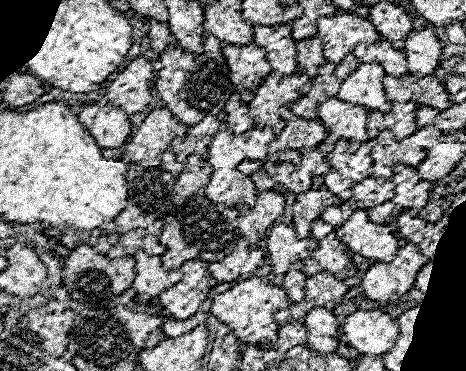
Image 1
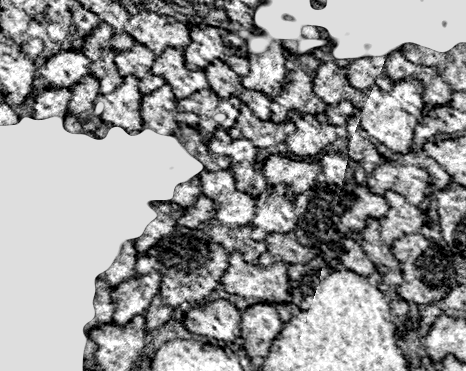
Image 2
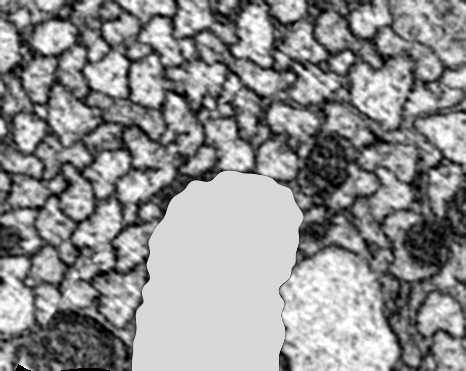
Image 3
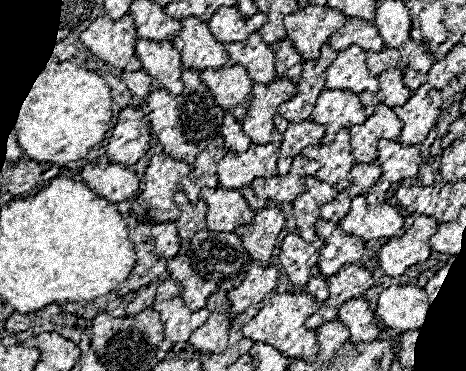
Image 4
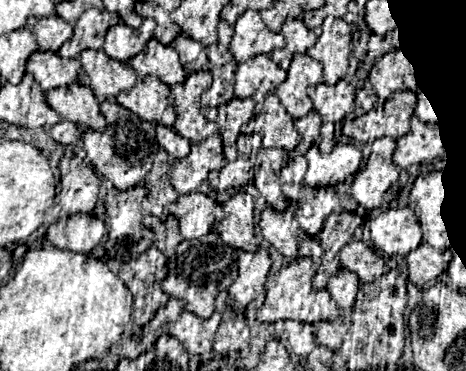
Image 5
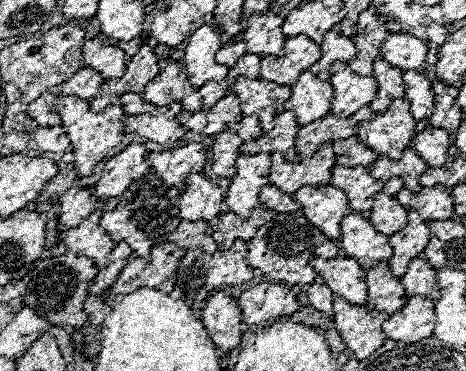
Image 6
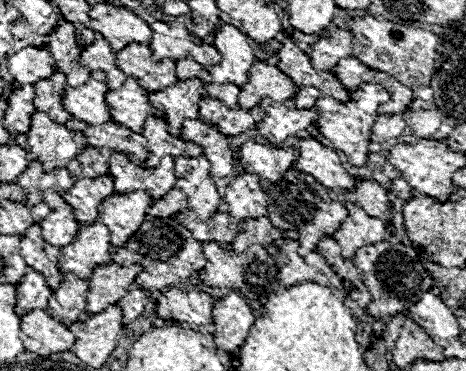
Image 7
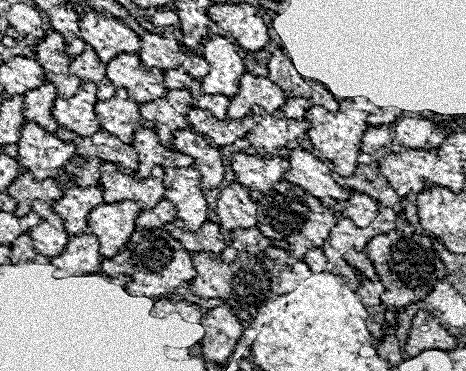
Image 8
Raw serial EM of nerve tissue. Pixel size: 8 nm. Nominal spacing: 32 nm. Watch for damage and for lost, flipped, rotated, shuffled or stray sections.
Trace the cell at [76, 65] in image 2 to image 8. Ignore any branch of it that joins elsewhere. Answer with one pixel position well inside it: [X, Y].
[18, 75]

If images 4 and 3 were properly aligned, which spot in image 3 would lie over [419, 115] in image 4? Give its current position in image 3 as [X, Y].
[145, 0]

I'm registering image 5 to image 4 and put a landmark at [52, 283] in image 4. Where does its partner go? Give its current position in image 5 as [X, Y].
[65, 350]

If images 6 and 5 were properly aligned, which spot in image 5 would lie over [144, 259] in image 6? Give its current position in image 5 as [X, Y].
[159, 288]

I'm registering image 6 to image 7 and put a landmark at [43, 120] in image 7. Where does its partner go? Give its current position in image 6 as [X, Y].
[395, 107]

